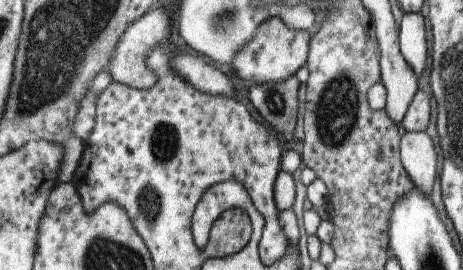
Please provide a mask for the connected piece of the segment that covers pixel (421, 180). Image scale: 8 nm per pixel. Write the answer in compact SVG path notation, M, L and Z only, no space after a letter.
M425 131L407 132L399 140L399 159L402 168L406 171L408 178L413 182L413 188L419 189L421 193L430 194L436 178L436 154L434 144Z

